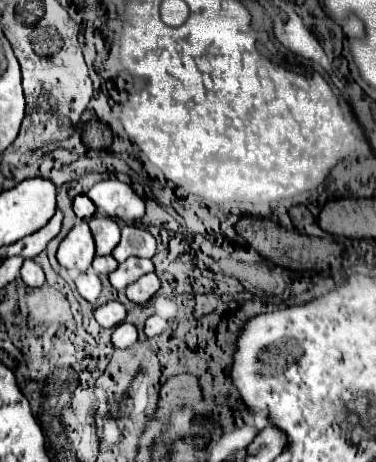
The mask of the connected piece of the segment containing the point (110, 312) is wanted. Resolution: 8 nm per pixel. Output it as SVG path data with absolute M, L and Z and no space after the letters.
M109 301L95 309L95 321L101 327L117 327L125 321L125 305L119 301Z

